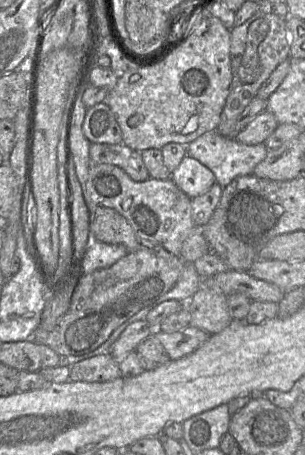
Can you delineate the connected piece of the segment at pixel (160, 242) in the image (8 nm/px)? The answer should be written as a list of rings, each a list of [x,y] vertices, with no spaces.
[[[92,164],[85,184],[85,201],[90,213],[98,206],[109,207],[120,213],[132,226],[140,248],[148,248],[162,257],[180,256],[181,246],[191,229],[195,226],[192,219],[191,198],[183,193],[172,179],[159,180],[149,178],[136,182],[120,167],[111,164]]]

